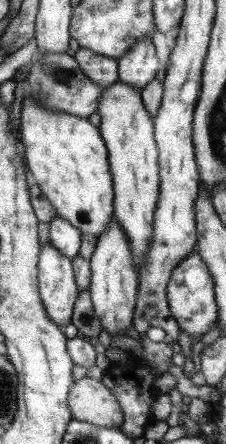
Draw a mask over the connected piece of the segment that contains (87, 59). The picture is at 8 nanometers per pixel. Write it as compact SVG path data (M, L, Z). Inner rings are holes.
M80 47L74 56L78 64L82 68L82 72L86 74L94 84L98 84L101 89L112 86L112 82L119 80L117 59L96 54L88 48Z

